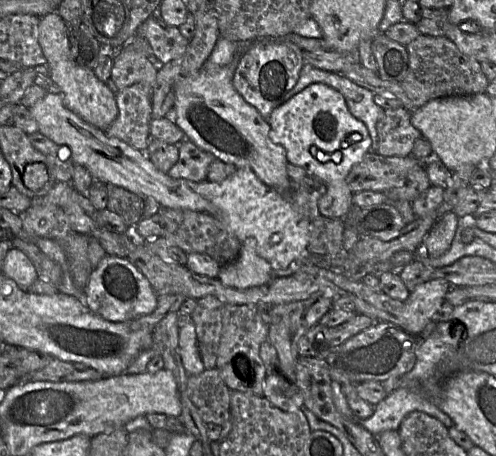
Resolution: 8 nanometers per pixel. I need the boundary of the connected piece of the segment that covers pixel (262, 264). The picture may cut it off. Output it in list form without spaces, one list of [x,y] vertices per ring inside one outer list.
[[[249,237],[241,242],[238,257],[220,267],[218,278],[225,286],[246,289],[265,284],[273,271],[270,263],[256,251],[255,238]]]

